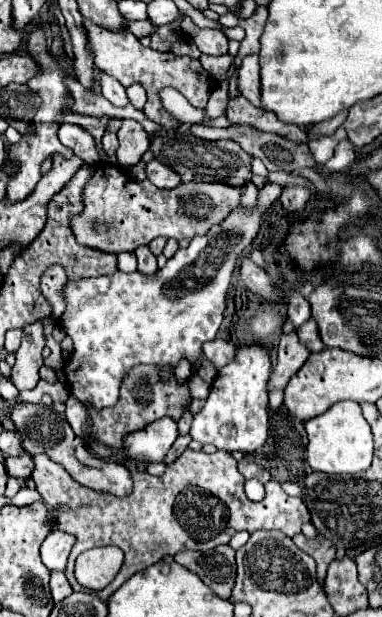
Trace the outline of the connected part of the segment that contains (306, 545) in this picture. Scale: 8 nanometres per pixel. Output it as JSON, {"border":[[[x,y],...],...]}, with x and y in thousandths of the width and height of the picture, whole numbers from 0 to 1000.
{"border":[[[793,865],[767,869],[767,878],[772,878],[772,885],[783,885],[793,895],[804,895],[809,901],[825,904],[825,911],[830,911],[830,940],[835,940],[835,947],[846,950],[856,921],[861,921],[861,914],[866,914],[872,904],[877,904],[877,885],[872,885],[866,878],[856,878],[856,872],[846,872],[846,869],[830,869],[825,875],[804,875]]]}

